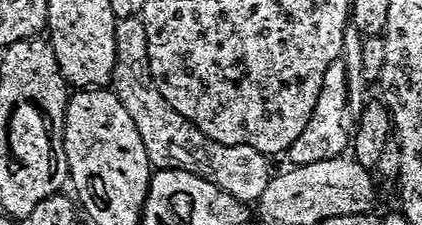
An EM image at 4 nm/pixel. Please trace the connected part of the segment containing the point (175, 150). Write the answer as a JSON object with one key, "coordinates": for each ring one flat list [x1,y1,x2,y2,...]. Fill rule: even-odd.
{"coordinates":[[142,17,118,19,115,43,117,56,113,89,121,104,125,104,125,112,133,116,133,124,137,124,137,132,141,132,141,144,145,144,152,167,196,174,212,182,219,190,229,192,229,196,238,202,258,203,261,192,265,192,273,177,273,169,267,163,270,162,268,155,257,148,249,148,249,144,221,144,205,136,205,132,198,130,193,122,177,112,177,108,167,103,149,72,149,40,145,36]]}

